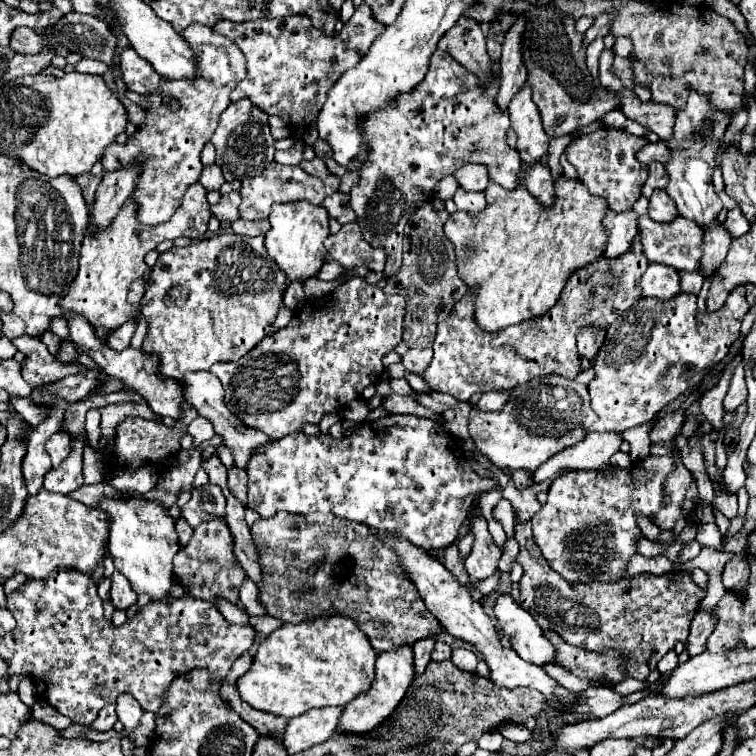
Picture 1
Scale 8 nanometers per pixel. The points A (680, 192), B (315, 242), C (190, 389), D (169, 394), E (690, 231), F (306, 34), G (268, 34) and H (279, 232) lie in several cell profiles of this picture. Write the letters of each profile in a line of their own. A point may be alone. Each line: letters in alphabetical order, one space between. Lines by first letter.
A
B H
C
D
E
F G

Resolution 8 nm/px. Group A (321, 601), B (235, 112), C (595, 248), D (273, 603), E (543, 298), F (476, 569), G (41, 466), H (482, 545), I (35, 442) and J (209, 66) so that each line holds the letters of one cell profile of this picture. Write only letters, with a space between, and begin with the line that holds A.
A D
B
C E
F H
G I
J

